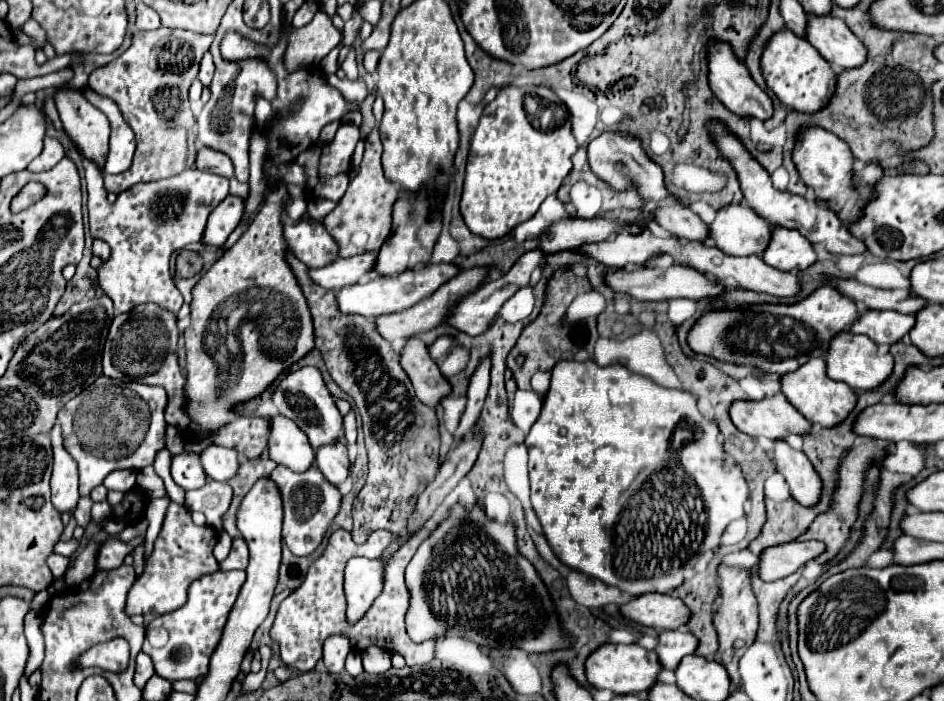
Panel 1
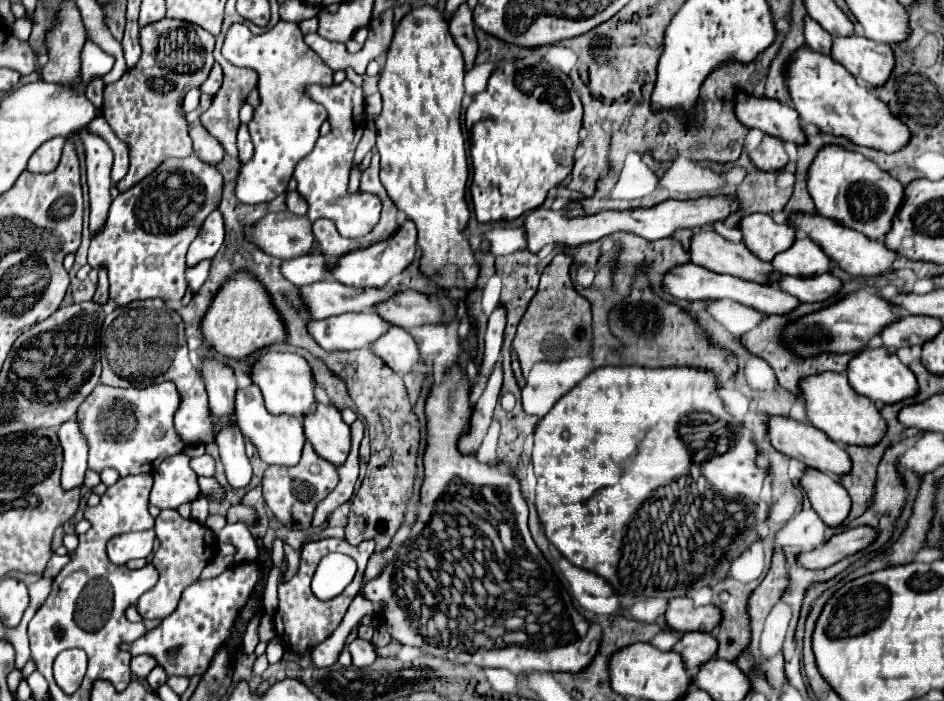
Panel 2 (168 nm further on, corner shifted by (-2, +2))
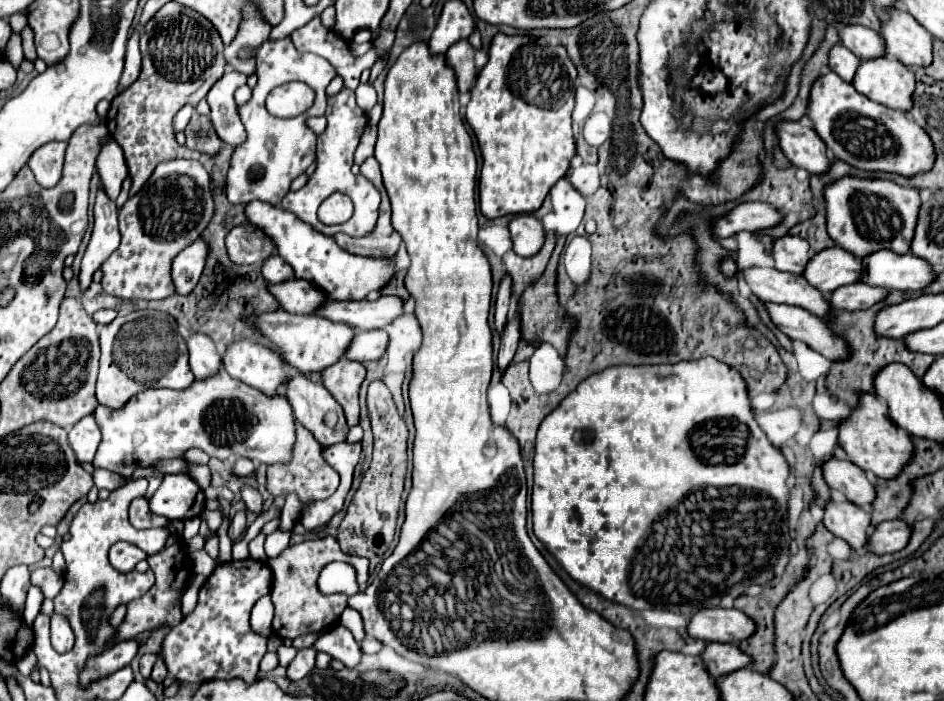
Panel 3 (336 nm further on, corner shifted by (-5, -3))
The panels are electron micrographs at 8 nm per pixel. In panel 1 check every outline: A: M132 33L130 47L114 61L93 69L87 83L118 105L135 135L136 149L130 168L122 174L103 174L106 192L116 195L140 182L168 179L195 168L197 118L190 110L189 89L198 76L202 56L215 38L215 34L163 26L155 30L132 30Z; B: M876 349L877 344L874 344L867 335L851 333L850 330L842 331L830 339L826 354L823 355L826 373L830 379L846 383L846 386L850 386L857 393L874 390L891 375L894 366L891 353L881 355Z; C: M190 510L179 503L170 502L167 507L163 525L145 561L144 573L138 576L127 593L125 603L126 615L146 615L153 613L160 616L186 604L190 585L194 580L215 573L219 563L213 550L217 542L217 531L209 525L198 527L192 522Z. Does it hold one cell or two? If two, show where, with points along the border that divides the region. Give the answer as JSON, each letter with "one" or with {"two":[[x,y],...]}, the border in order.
{"A":"one","B":"one","C":"one"}

